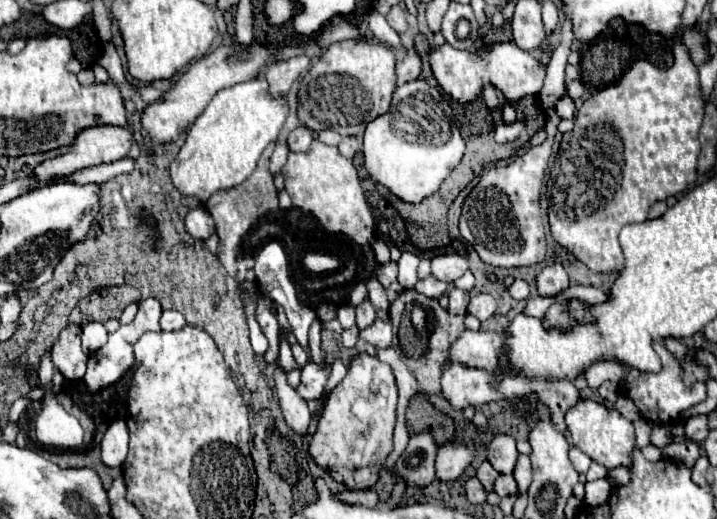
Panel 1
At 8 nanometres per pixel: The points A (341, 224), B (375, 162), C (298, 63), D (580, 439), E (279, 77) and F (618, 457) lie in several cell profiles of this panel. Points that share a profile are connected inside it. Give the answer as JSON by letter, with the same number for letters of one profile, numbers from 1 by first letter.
{"A":1,"B":2,"C":3,"D":4,"E":3,"F":4}

